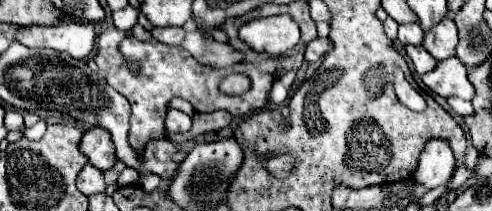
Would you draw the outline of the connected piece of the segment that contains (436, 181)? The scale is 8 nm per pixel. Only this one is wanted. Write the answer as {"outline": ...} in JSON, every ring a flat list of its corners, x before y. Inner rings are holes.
{"outline":[[430,139,418,161,418,169,414,171,414,181,422,183,426,189,434,189,446,185,452,179,456,161,446,139]]}

